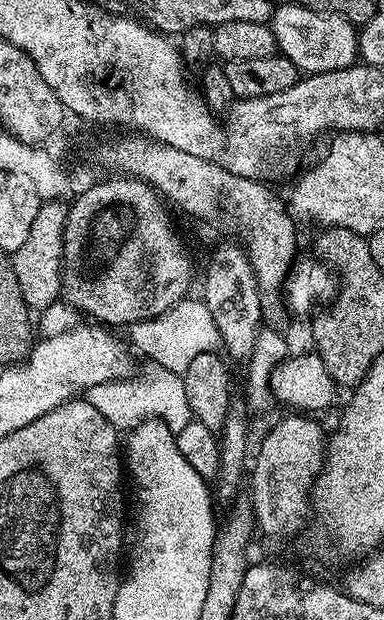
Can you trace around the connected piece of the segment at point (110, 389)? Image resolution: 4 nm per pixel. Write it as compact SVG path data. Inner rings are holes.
M156 366L141 382L132 381L103 382L101 386L91 386L86 392L86 401L94 404L94 408L98 408L98 412L102 412L102 416L106 416L106 420L110 420L110 424L120 432L131 432L139 422L148 418L166 420L173 432L186 428L186 424L193 421L190 404L186 404L184 379L179 373Z

